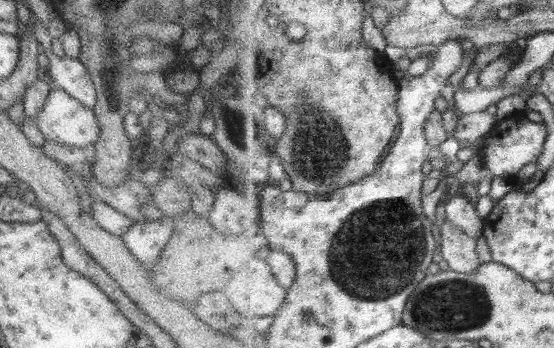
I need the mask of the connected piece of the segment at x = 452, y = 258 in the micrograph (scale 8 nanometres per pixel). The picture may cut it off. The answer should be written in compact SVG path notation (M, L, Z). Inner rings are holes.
M449 218L441 229L441 250L449 267L458 273L476 273L483 265L478 252L479 239L466 233Z

